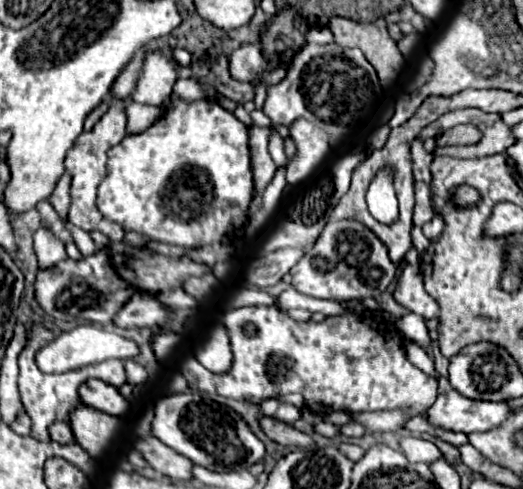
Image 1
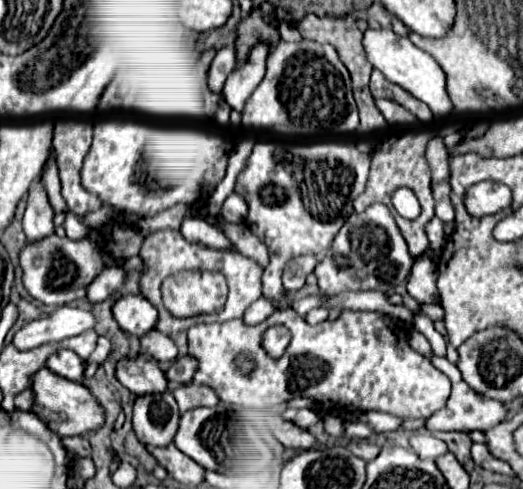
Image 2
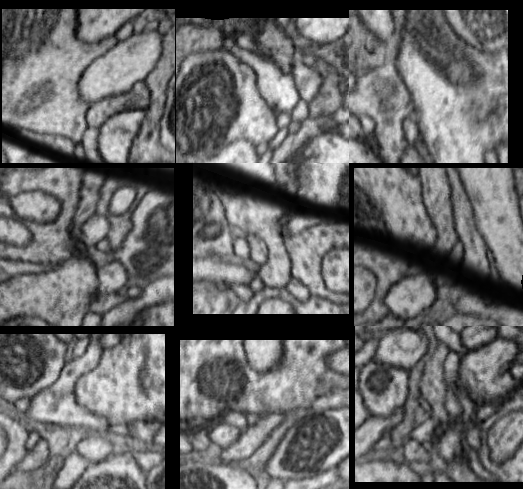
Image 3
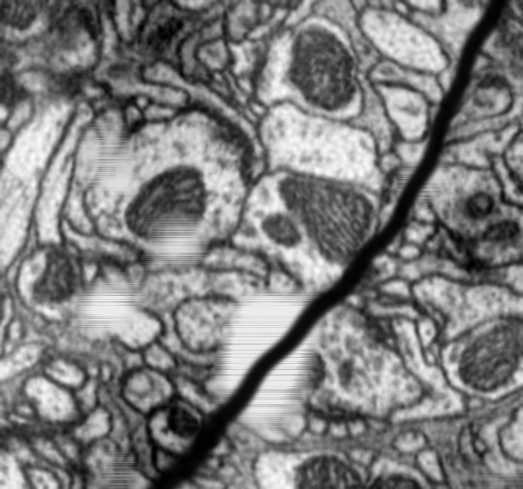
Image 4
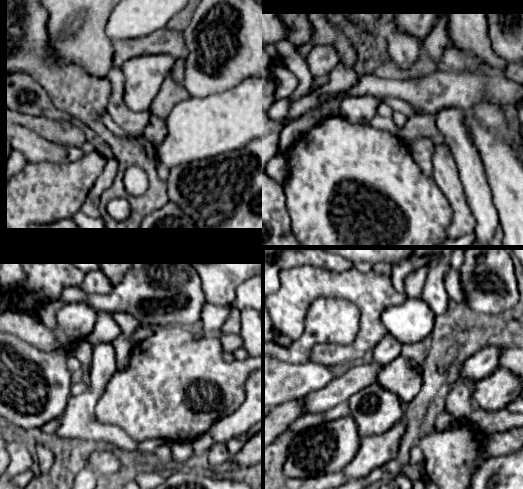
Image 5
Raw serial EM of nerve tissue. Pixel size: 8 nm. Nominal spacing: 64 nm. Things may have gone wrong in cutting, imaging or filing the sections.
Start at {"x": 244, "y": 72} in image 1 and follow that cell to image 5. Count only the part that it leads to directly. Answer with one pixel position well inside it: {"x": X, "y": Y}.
{"x": 322, "y": 60}

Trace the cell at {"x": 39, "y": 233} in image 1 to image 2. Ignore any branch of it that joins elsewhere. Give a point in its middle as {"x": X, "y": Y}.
{"x": 38, "y": 221}

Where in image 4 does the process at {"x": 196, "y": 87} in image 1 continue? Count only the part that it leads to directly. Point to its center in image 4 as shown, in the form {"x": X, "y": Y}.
{"x": 156, "y": 111}

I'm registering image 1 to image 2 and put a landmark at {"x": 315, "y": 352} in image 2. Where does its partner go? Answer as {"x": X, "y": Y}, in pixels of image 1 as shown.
{"x": 294, "y": 349}

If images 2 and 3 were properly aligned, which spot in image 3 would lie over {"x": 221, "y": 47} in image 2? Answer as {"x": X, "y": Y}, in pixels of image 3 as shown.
{"x": 298, "y": 62}

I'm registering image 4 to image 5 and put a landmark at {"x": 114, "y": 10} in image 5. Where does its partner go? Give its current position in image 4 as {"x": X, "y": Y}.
{"x": 430, "y": 39}

